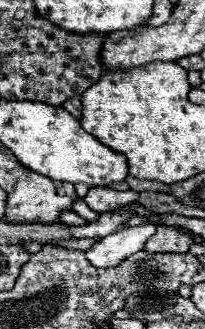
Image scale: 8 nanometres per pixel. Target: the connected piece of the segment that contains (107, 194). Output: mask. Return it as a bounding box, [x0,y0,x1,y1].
[85,187,139,213]

